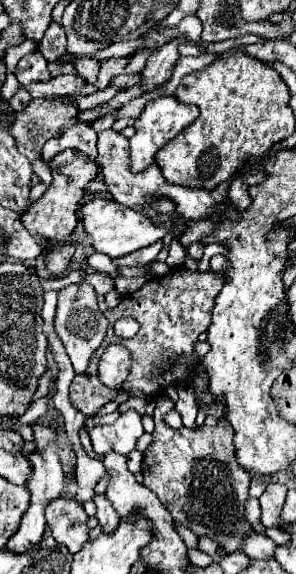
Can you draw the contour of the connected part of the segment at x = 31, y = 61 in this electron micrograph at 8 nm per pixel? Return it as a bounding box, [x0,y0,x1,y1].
[16,51,52,83]

